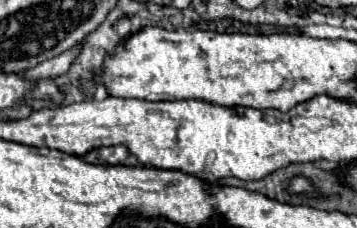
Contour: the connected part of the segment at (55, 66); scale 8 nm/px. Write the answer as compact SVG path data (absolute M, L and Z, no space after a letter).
M76 44L76 46L72 46L70 50L66 50L64 54L56 56L56 58L50 58L50 60L38 64L36 68L24 72L24 76L30 78L30 80L36 80L36 78L50 78L50 76L62 76L62 74L66 74L66 72L70 70L70 66L72 66L74 60L78 58L80 50L82 50L82 46Z

